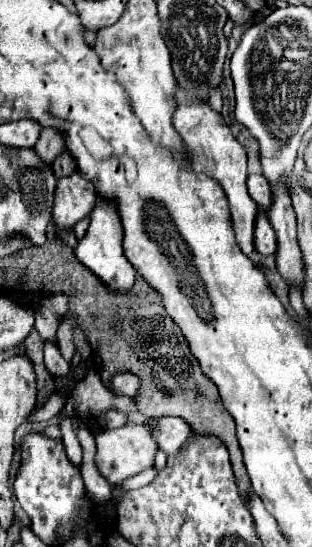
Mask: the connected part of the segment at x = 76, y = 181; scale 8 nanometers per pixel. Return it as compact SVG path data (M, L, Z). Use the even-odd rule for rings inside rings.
M74 172L58 180L54 192L52 218L58 228L72 230L74 224L90 214L96 204L96 188L92 180L86 180L80 172Z

